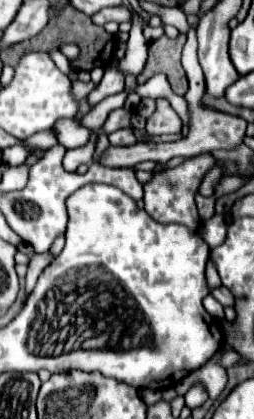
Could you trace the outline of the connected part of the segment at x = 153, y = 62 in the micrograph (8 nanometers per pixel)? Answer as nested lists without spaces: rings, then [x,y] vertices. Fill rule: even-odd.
[[[167,36],[155,40],[149,44],[149,60],[143,70],[143,76],[139,76],[139,84],[149,80],[151,76],[163,72],[169,78],[169,84],[173,92],[185,94],[187,92],[187,76],[181,66],[181,50],[183,50],[183,38],[171,40]]]

